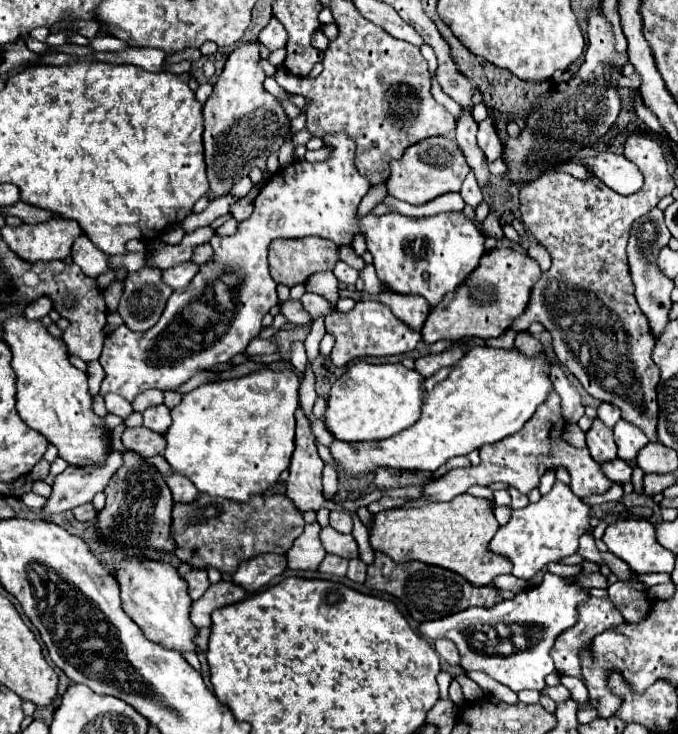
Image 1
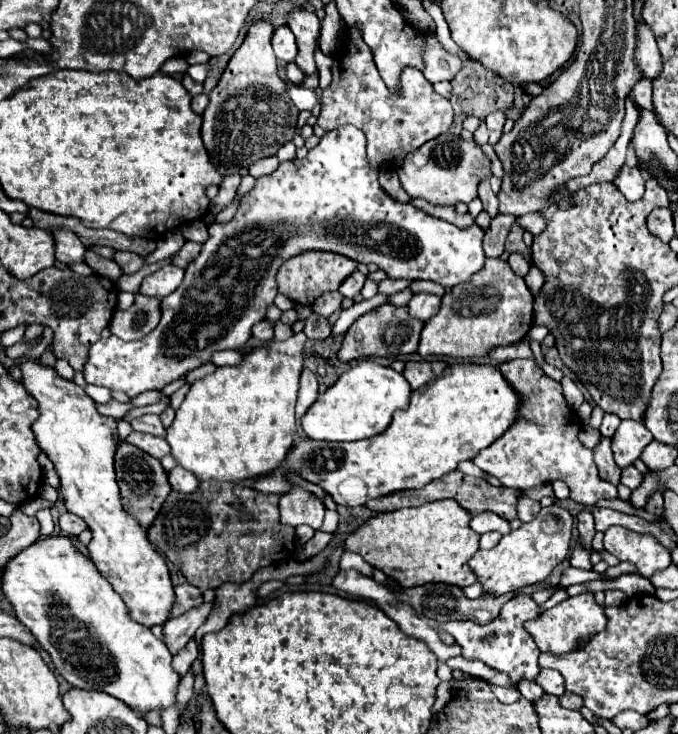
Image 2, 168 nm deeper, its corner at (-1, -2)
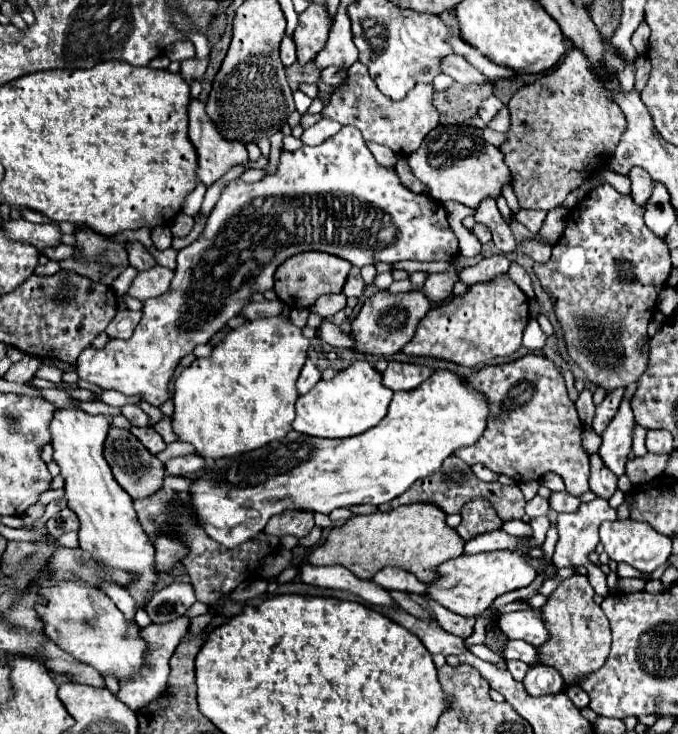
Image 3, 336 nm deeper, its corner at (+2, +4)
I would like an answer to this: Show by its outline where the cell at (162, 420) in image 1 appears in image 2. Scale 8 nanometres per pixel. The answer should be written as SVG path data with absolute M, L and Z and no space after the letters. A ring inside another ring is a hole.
M142 415L132 421L132 427L134 427L134 431L140 431L140 433L150 433L150 435L158 435L158 437L166 435L160 415Z

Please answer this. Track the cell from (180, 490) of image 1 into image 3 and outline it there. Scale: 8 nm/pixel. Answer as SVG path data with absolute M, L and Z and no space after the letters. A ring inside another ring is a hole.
M191 453L185 457L173 457L165 463L165 469L169 475L193 475L197 473L201 467L205 465L205 459L201 459L201 455Z

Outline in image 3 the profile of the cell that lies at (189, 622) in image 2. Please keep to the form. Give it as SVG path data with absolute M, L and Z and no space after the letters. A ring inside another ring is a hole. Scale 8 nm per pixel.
M177 617L175 621L169 621L163 625L149 625L141 631L141 639L145 639L145 643L149 643L149 667L145 667L145 671L141 671L141 675L137 675L137 679L121 679L119 681L119 693L117 693L119 701L123 701L133 711L137 711L163 695L167 675L169 675L169 659L175 653L175 647L179 645L179 641L183 639L187 629L189 629L189 619Z

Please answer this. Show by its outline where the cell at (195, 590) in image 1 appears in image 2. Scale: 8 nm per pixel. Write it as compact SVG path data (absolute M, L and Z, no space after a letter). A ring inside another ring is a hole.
M190 583L178 585L176 587L176 607L172 609L172 617L178 617L178 615L186 613L188 609L198 607L200 603L204 603L204 597L202 597L202 591L200 589L196 589Z

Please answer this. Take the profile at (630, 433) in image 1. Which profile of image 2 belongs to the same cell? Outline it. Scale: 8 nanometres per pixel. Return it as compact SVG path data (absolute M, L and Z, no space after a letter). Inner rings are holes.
M630 419L622 421L612 437L612 451L614 451L614 459L616 459L618 467L624 469L624 467L632 465L652 439L654 437L644 427L644 423L630 421Z

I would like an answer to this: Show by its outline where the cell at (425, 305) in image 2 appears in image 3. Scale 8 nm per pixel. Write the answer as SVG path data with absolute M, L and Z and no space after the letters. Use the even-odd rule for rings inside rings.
M451 267L443 273L431 273L425 281L425 295L431 299L431 303L443 301L453 293L453 285L459 281L461 269Z

